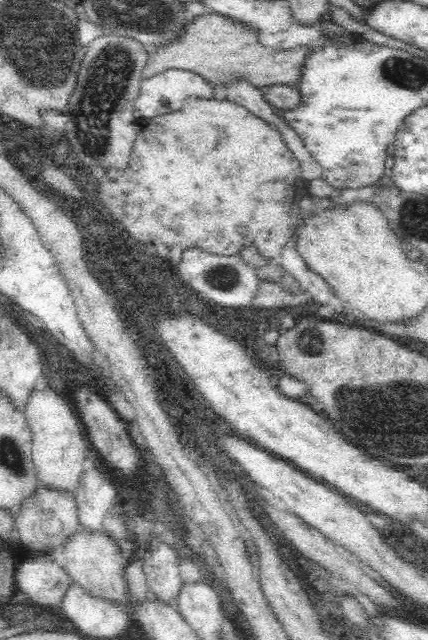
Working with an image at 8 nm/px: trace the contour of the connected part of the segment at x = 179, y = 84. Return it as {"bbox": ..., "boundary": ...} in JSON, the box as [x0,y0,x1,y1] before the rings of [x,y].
{"bbox":[135,69,215,119],"boundary":[[[169,69],[151,79],[143,79],[141,95],[135,101],[135,117],[149,119],[161,113],[173,113],[183,107],[187,97],[213,99],[215,85],[199,73]]]}

